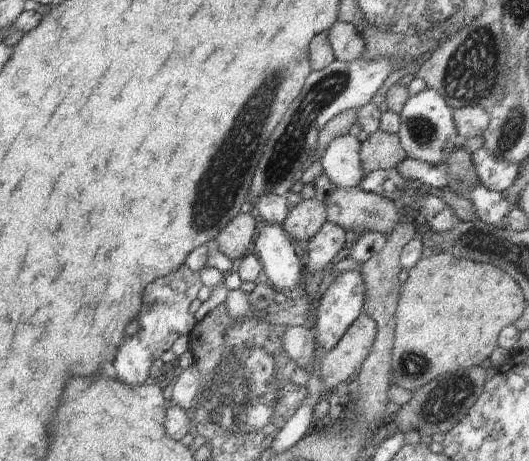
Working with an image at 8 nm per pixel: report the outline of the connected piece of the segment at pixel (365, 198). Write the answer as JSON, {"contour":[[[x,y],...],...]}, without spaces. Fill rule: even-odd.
{"contour":[[[359,186],[349,189],[337,188],[325,197],[327,220],[341,226],[345,231],[366,231],[390,234],[391,230],[401,222],[403,210],[396,209],[394,201],[383,196],[366,192]]]}

